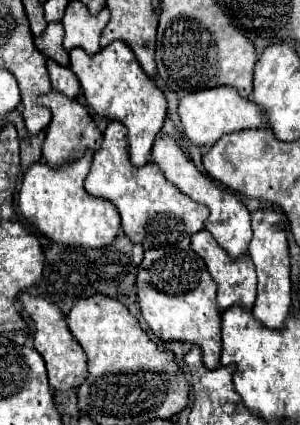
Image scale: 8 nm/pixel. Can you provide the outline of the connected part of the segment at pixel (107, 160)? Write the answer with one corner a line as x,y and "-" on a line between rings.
117,121
107,125
101,149
93,155
91,171
85,179
85,191
93,197
111,201
121,215
121,227
125,235
133,243
141,243
143,249
189,249
191,237
205,227
209,209
175,189
175,185
163,177
155,163
147,163
141,169
133,167
127,155
125,133
127,129

